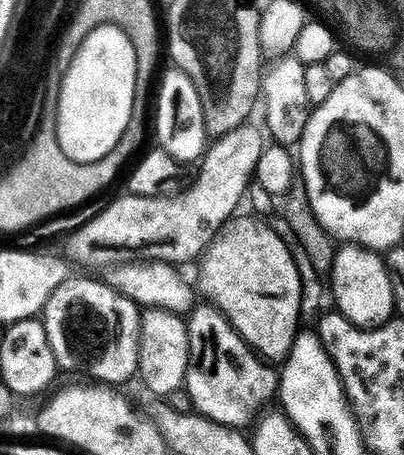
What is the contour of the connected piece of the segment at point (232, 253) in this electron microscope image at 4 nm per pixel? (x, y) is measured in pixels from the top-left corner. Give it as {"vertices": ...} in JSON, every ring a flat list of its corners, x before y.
{"vertices":[[232,217,204,251,198,290,265,363,283,364,302,330,300,262,267,221,240,217]]}

